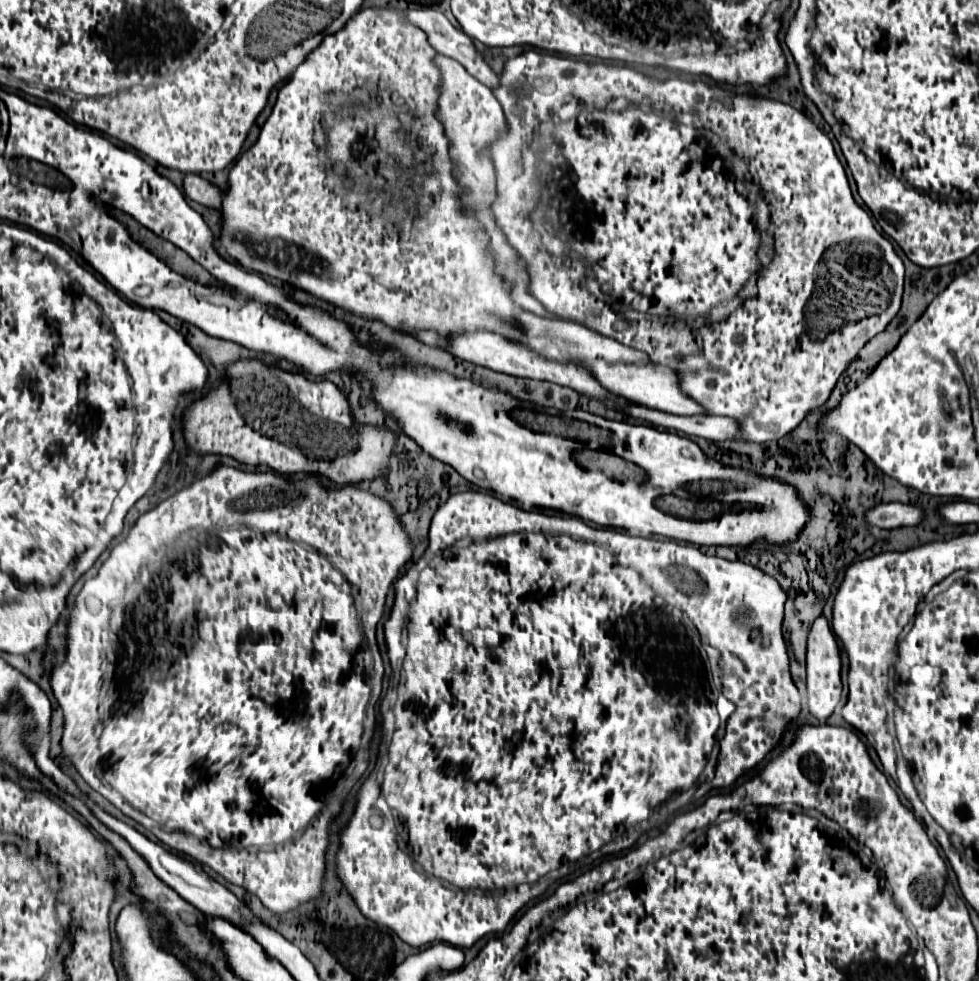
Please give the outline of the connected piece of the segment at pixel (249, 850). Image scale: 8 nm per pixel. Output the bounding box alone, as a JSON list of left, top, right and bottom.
[49,466,413,914]

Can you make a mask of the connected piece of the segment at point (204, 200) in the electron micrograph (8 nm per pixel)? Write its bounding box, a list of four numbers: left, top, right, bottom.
[183,174,225,212]

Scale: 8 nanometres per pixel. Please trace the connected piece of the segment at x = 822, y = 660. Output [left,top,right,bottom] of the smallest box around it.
[807,616,841,724]

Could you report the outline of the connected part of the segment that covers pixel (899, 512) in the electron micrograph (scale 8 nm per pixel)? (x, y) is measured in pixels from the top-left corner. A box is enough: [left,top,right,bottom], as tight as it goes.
[865,502,923,528]

